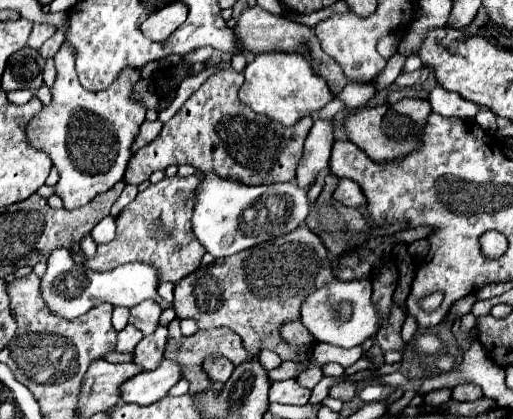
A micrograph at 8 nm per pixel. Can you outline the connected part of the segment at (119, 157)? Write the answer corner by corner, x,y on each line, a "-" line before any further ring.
62,43
60,51
54,55
54,61
56,61
56,79
50,89
52,101
50,105
44,105
40,113
24,125
24,131
26,131
28,143
34,149
46,151
54,167
60,171
56,195
64,201
64,207
78,209
90,203
98,193
112,189
112,185
118,183
126,173
126,167
132,159
132,143
140,131
140,125
146,119
146,107
134,97
134,85
140,81
140,69
128,67
126,71
122,71
122,75
118,75
116,83
112,83
106,91
92,93
78,83
78,77
74,71
74,47
70,47
70,43

